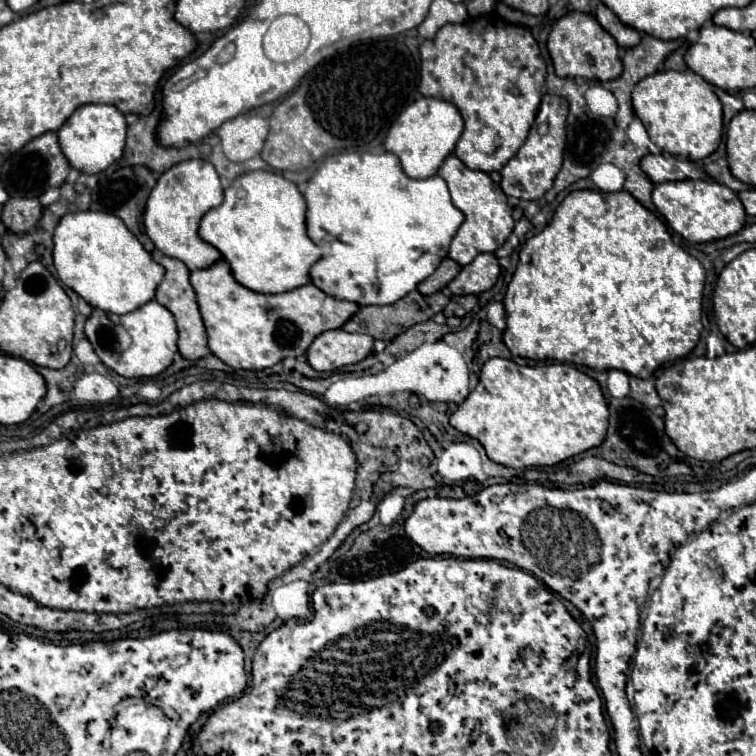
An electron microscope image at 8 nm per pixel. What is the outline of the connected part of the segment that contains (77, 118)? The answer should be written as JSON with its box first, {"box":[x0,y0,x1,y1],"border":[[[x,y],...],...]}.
{"box":[58,104,126,174],"border":[[[86,104],[80,106],[58,130],[60,148],[72,168],[84,174],[98,174],[110,164],[120,160],[126,140],[126,120],[124,114],[110,104]]]}

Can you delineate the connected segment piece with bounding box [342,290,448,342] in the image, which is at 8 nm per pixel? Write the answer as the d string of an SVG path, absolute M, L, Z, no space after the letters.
M414 290L412 294L406 294L402 300L398 300L396 304L390 306L362 306L342 328L346 332L360 332L360 334L370 334L372 338L390 342L396 336L400 336L402 332L406 332L408 328L412 328L418 322L430 320L436 312L440 312L444 306L448 304L448 296L444 296L442 292L436 292L434 296L426 298L422 296L418 290Z

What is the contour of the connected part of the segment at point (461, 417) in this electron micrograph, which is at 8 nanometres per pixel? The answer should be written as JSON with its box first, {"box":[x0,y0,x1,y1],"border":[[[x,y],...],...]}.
{"box":[450,358,608,468],"border":[[[490,358],[484,366],[482,366],[482,372],[480,372],[480,382],[478,386],[470,392],[470,396],[458,406],[458,410],[450,416],[450,424],[462,432],[462,434],[468,434],[470,438],[476,438],[484,450],[486,450],[486,456],[496,462],[496,464],[502,464],[502,466],[510,466],[510,468],[534,468],[534,466],[556,466],[580,452],[586,452],[590,448],[596,448],[604,442],[606,438],[606,430],[608,430],[608,406],[606,406],[606,398],[600,390],[600,384],[590,378],[588,374],[580,372],[578,368],[574,368],[572,364],[562,364],[562,362],[550,362],[550,364],[536,364],[536,366],[518,366],[516,362],[512,360],[504,360],[504,358]]]}

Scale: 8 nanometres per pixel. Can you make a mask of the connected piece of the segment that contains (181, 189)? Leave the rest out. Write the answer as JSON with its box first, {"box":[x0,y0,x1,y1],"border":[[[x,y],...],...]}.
{"box":[144,160,224,270],"border":[[[186,160],[170,170],[166,170],[154,190],[148,196],[146,212],[144,212],[144,226],[148,238],[156,244],[156,248],[170,256],[182,260],[190,270],[202,270],[216,264],[222,254],[208,242],[198,236],[198,224],[202,216],[220,206],[224,200],[224,188],[220,176],[216,174],[214,166],[208,160]]]}

